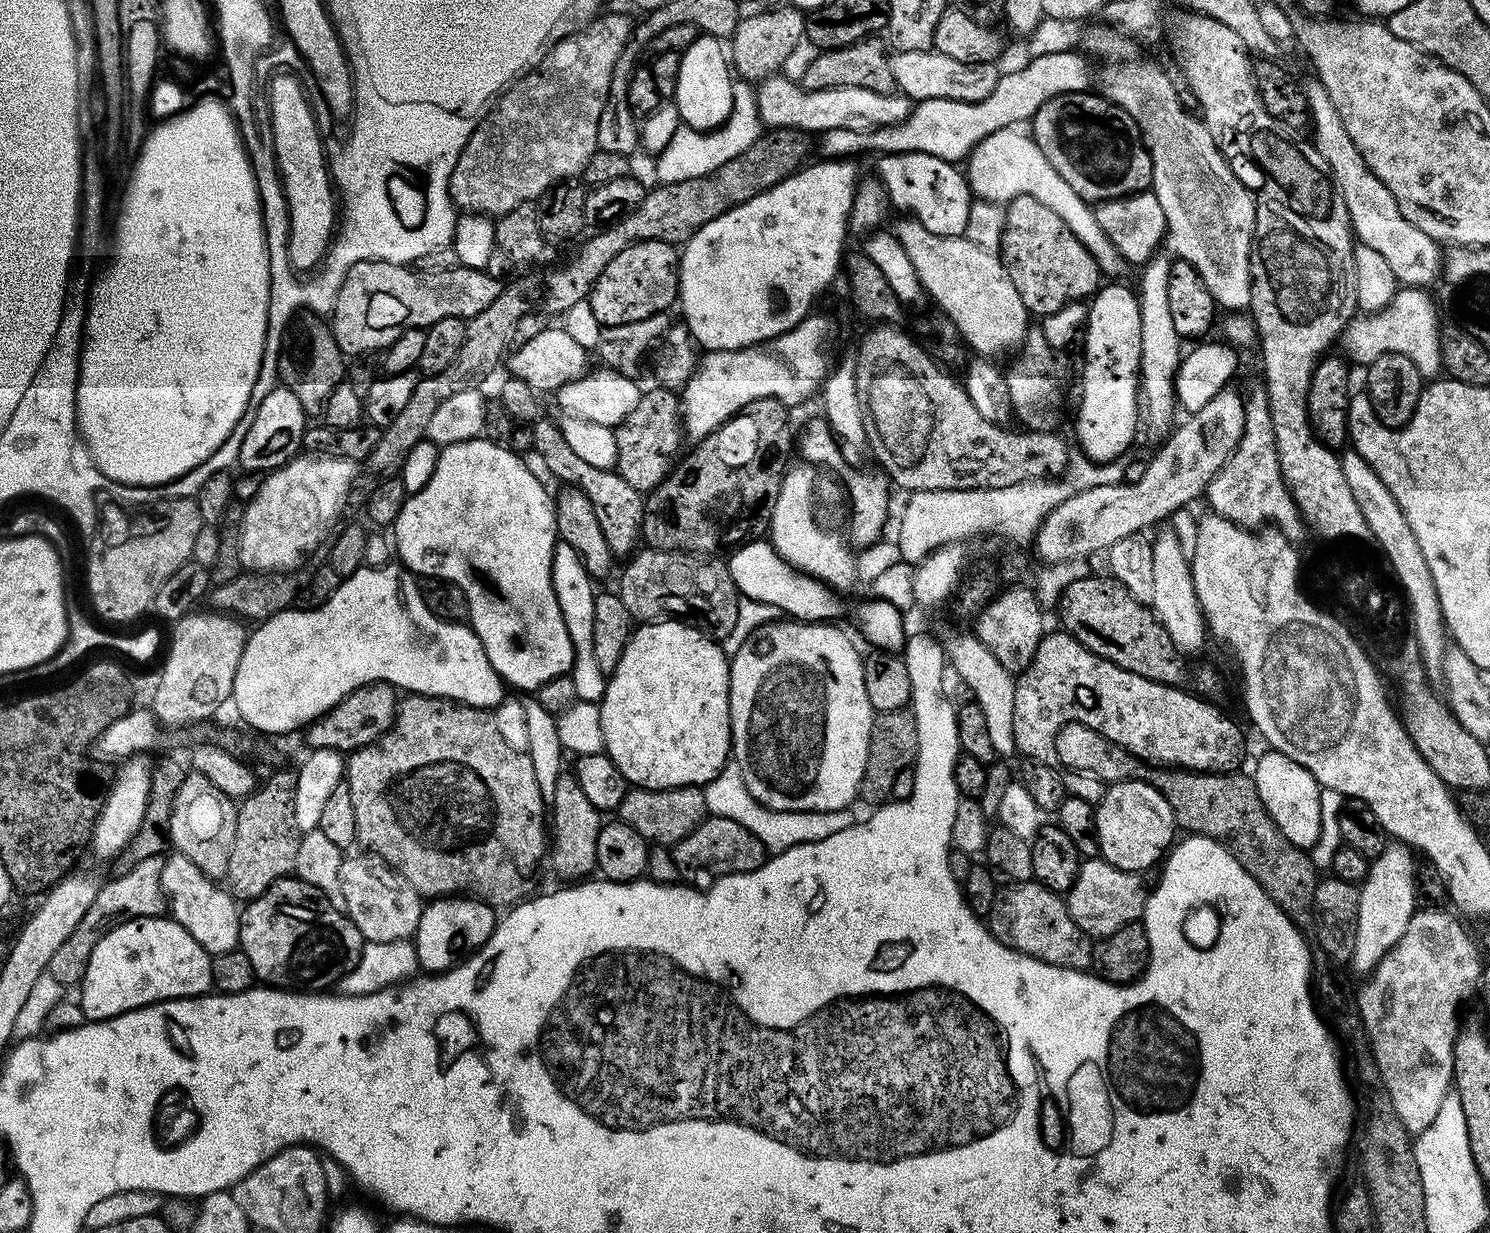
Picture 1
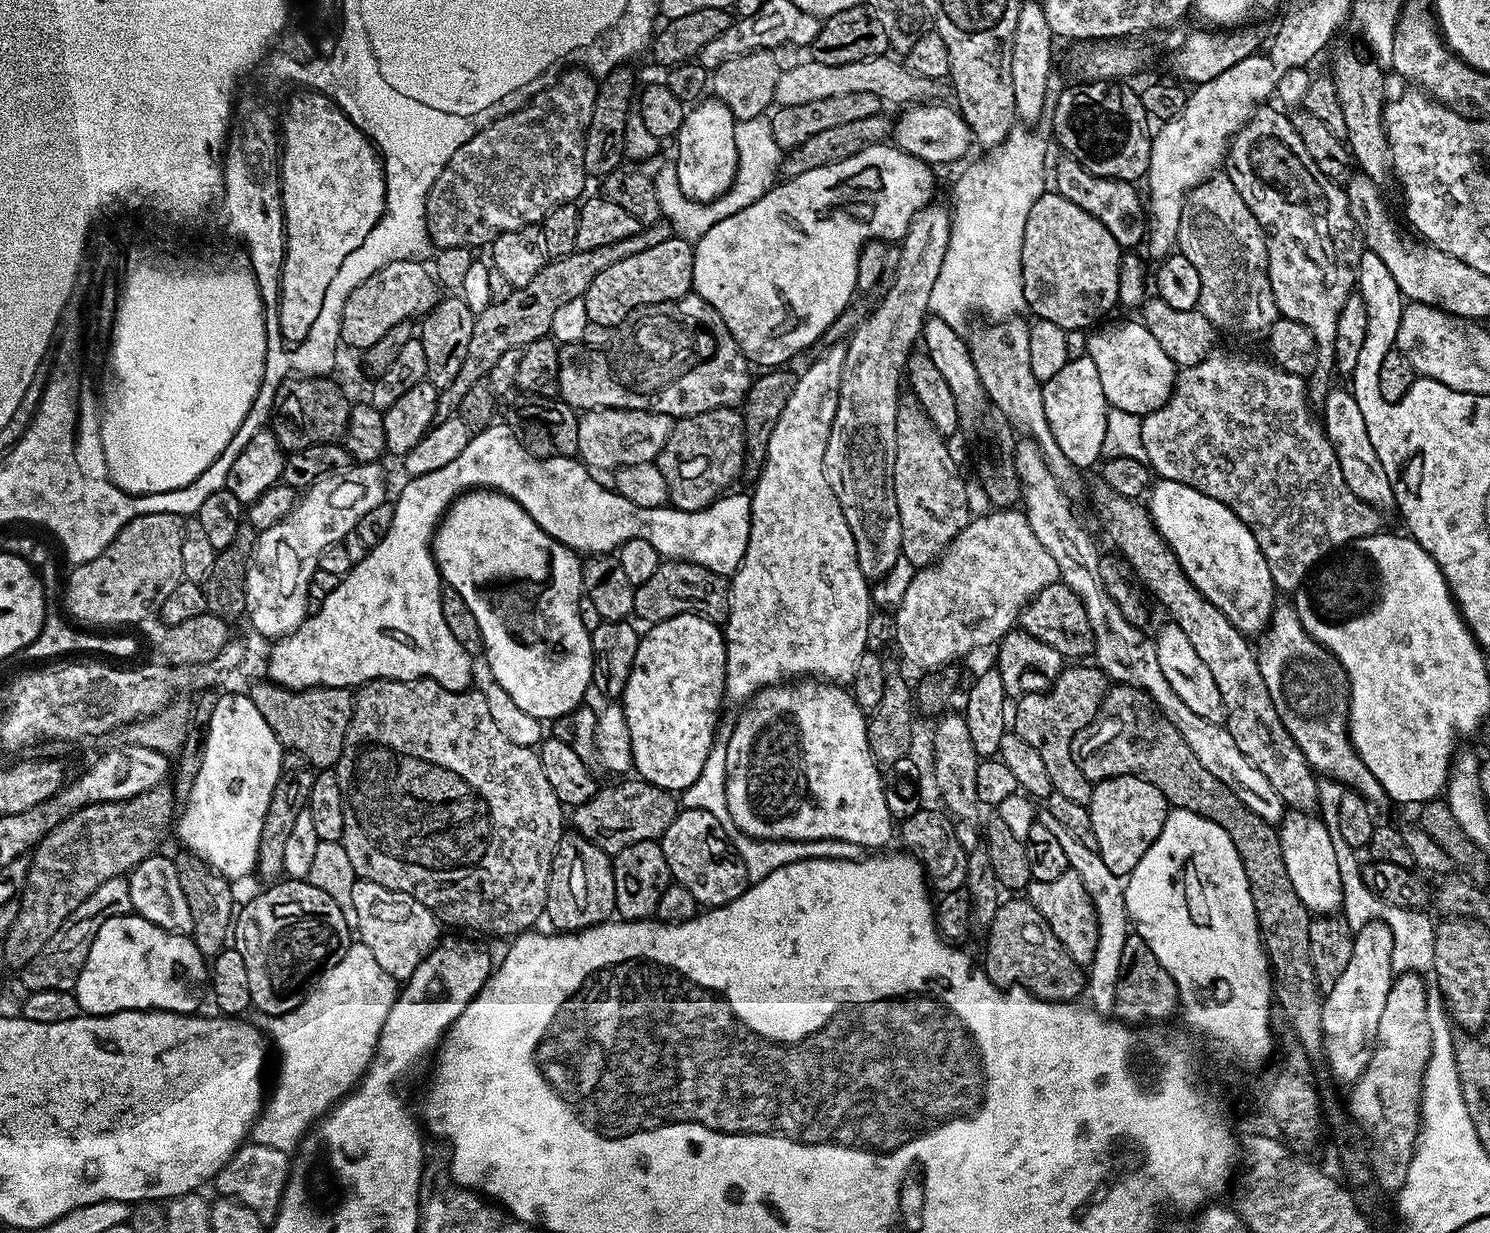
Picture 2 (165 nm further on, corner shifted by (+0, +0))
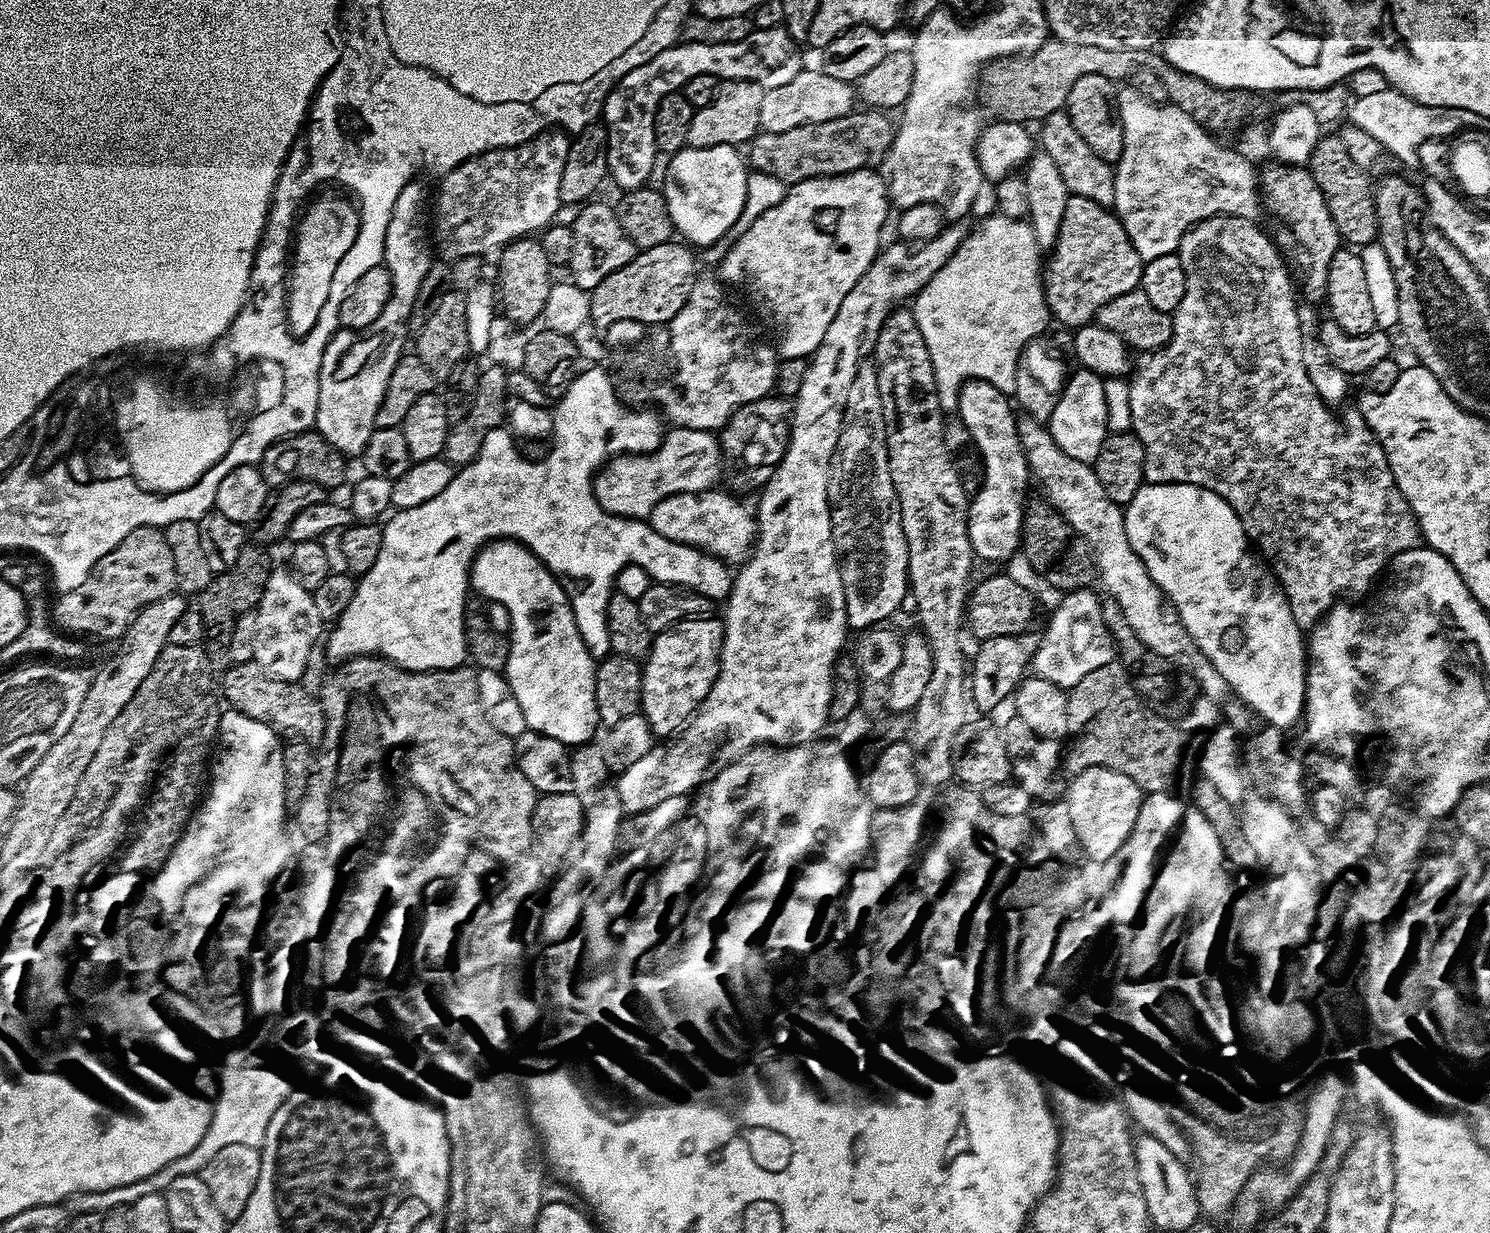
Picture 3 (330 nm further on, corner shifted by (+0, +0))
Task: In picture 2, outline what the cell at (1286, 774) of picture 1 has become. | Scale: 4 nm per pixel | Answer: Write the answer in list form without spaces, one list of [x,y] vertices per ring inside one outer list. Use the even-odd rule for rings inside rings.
[[[1292,810],[1280,820],[1278,831],[1282,846],[1282,858],[1286,862],[1286,874],[1290,874],[1290,882],[1294,882],[1294,890],[1298,890],[1298,898],[1302,898],[1309,913],[1332,914],[1341,907],[1343,902],[1342,860],[1336,857],[1338,844],[1329,825],[1327,828],[1315,816],[1299,810]]]

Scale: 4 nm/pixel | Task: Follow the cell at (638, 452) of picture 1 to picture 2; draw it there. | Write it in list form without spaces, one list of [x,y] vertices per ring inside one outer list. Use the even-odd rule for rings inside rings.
[[[735,407],[710,409],[702,414],[694,414],[693,417],[677,419],[672,425],[671,438],[666,442],[666,446],[662,446],[654,461],[658,470],[662,470],[662,478],[666,478],[671,507],[680,508],[683,512],[701,512],[720,499],[739,478],[740,471],[744,468],[744,452],[746,453],[747,448],[744,417]]]

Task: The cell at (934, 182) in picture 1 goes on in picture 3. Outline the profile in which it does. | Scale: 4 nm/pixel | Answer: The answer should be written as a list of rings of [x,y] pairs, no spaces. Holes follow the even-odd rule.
[[[863,168],[841,176],[815,176],[791,185],[777,205],[755,218],[744,234],[731,241],[732,249],[720,264],[719,279],[728,286],[744,280],[745,290],[764,300],[760,308],[776,331],[774,347],[783,359],[811,357],[822,338],[826,338],[826,329],[834,322],[842,298],[850,294],[854,282],[866,274],[881,251],[880,231],[888,220],[890,201],[885,177],[878,173]]]

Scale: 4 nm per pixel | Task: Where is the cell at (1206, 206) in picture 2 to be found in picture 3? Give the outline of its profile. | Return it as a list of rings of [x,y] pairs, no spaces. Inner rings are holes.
[[[1211,216],[1201,224],[1192,225],[1180,239],[1178,255],[1182,270],[1186,270],[1186,294],[1182,294],[1182,302],[1178,302],[1176,311],[1171,313],[1171,338],[1161,348],[1154,352],[1145,352],[1139,357],[1140,361],[1135,361],[1128,384],[1131,431],[1136,433],[1144,447],[1144,478],[1147,483],[1193,484],[1218,494],[1233,508],[1255,551],[1270,565],[1272,575],[1286,594],[1290,610],[1294,614],[1294,622],[1301,630],[1311,630],[1324,619],[1337,601],[1347,597],[1344,596],[1347,592],[1366,591],[1371,586],[1372,579],[1383,568],[1385,571],[1391,565],[1392,559],[1417,547],[1422,537],[1420,527],[1416,525],[1416,516],[1410,510],[1402,490],[1398,490],[1386,454],[1378,438],[1364,421],[1363,414],[1358,410],[1346,413],[1343,428],[1332,413],[1335,411],[1314,390],[1310,374],[1306,374],[1306,362],[1302,362],[1304,335],[1300,329],[1298,301],[1296,292],[1292,289],[1292,276],[1288,273],[1279,250],[1258,225],[1256,220],[1247,220],[1241,216]]]

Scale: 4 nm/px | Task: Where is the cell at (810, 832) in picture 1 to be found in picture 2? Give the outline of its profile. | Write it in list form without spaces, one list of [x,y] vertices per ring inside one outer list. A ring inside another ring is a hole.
[[[721,721],[716,728],[714,742],[711,744],[710,754],[707,755],[706,763],[702,766],[702,773],[688,788],[680,794],[681,805],[688,809],[706,809],[721,823],[722,828],[730,838],[736,853],[746,865],[747,876],[751,883],[761,881],[768,877],[776,869],[780,869],[790,862],[826,857],[828,860],[861,860],[866,850],[854,842],[846,842],[842,839],[814,839],[814,840],[770,840],[754,839],[744,832],[737,830],[734,820],[730,815],[729,803],[726,802],[726,751],[729,738],[733,733],[734,722]]]

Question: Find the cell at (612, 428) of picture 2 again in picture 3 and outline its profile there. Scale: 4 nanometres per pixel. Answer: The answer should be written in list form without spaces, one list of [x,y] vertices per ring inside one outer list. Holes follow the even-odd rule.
[[[672,426],[665,431],[655,452],[613,456],[607,461],[592,481],[592,493],[604,512],[629,520],[644,520],[670,494],[715,489],[720,480],[720,456],[720,441],[711,431]]]

